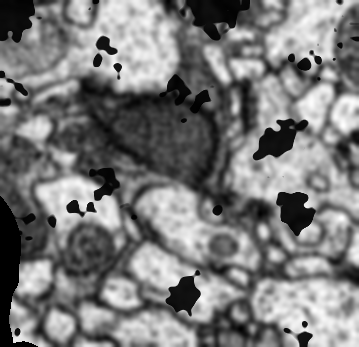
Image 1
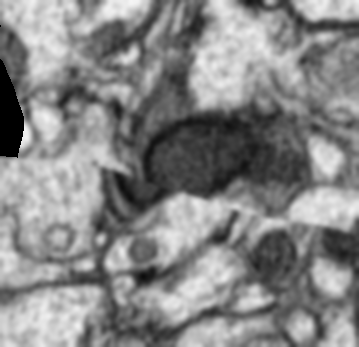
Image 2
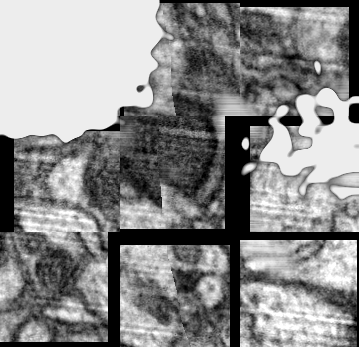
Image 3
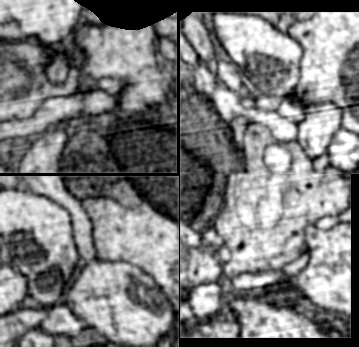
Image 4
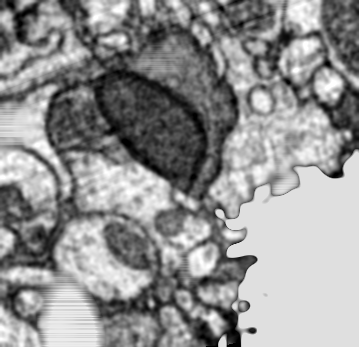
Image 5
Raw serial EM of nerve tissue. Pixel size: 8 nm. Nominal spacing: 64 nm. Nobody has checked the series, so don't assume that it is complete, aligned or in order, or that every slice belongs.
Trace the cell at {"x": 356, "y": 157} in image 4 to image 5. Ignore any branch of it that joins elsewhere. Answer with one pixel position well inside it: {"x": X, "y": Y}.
{"x": 329, "y": 87}

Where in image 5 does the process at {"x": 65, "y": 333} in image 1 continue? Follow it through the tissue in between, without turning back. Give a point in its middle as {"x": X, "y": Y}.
{"x": 28, "y": 303}

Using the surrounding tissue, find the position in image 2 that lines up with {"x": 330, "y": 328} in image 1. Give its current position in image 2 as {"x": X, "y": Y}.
{"x": 34, "y": 334}

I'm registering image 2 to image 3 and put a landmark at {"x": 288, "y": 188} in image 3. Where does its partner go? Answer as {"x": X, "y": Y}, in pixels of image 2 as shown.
{"x": 63, "y": 189}

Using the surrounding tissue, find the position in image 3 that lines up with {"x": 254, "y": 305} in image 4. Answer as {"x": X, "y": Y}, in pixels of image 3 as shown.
{"x": 269, "y": 288}

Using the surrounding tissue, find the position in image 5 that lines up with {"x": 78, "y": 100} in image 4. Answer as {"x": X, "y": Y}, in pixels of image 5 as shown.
{"x": 63, "y": 61}

